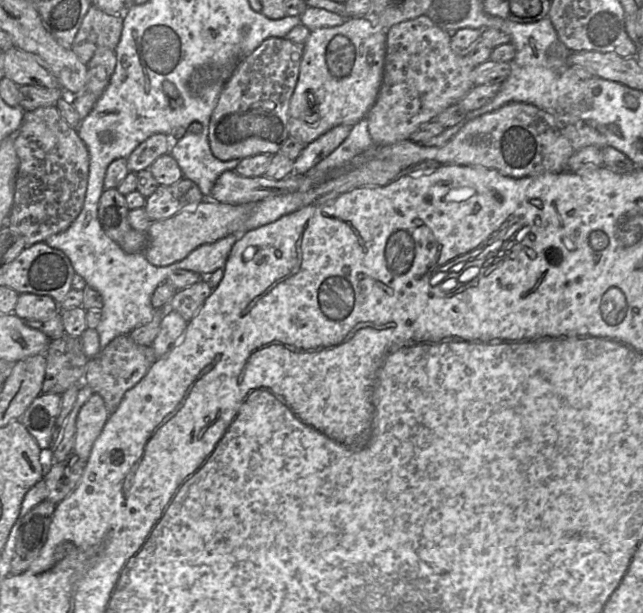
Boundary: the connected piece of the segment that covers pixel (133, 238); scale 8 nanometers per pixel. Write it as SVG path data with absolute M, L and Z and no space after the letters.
M116 188L103 191L99 200L98 218L105 234L128 254L144 253L148 245L147 233L129 224L129 211L125 196Z

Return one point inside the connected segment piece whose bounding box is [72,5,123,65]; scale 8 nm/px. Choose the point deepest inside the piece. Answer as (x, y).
(98, 29)

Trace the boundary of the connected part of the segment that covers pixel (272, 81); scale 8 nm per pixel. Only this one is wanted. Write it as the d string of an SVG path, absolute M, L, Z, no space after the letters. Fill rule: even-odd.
M269 38L237 65L234 73L224 84L209 124L209 146L213 156L220 161L244 159L256 155L275 155L289 138L288 111L295 90L303 45L285 38Z

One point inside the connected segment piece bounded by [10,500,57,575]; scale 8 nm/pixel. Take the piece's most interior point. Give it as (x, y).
(33, 533)

